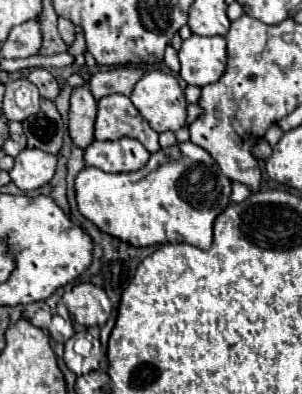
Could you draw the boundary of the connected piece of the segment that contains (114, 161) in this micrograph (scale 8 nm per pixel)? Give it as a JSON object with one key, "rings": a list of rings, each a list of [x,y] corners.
{"rings":[[[120,138],[120,140],[108,140],[108,142],[98,142],[94,140],[86,150],[84,150],[84,160],[88,166],[96,166],[104,172],[136,172],[144,168],[150,160],[150,152],[134,138]]]}

